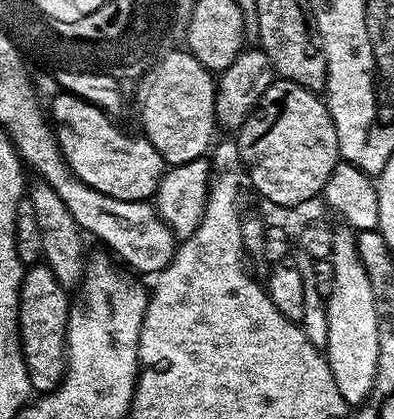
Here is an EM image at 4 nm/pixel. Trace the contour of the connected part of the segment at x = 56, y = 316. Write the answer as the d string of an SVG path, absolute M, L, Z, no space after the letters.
M48 265L25 269L20 285L20 347L30 384L37 395L50 393L64 379L69 305L69 291L58 282Z

